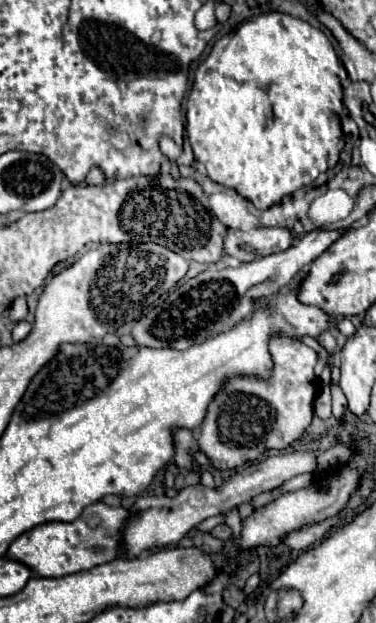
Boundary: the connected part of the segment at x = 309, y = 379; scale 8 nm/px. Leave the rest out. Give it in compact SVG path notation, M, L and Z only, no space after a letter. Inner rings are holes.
M287 336L273 338L269 350L275 362L271 378L259 380L253 376L237 376L225 382L209 404L197 444L217 470L241 468L245 462L261 458L267 450L287 448L301 438L315 416L313 402L321 388L319 378L313 372L317 352Z

